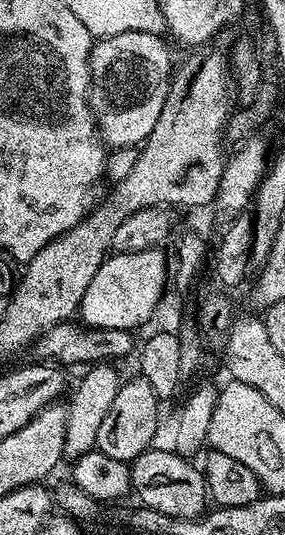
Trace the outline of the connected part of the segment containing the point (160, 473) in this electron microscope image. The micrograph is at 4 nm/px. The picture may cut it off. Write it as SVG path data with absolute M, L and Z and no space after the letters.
M154 446L149 451L139 454L139 458L131 461L129 473L133 483L132 491L137 492L137 500L151 510L171 515L181 519L195 519L206 511L207 489L205 474L196 463L186 457L177 455L172 450L164 452L160 446Z

